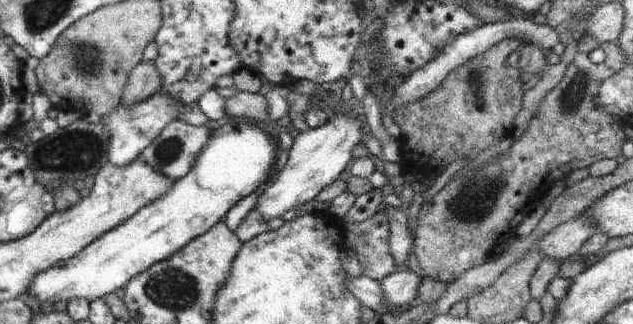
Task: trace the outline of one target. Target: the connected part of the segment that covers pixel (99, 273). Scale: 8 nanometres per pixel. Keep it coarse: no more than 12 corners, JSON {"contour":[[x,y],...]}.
{"contour":[[225,119],[171,191],[26,295],[92,302],[223,221],[279,142]]}

